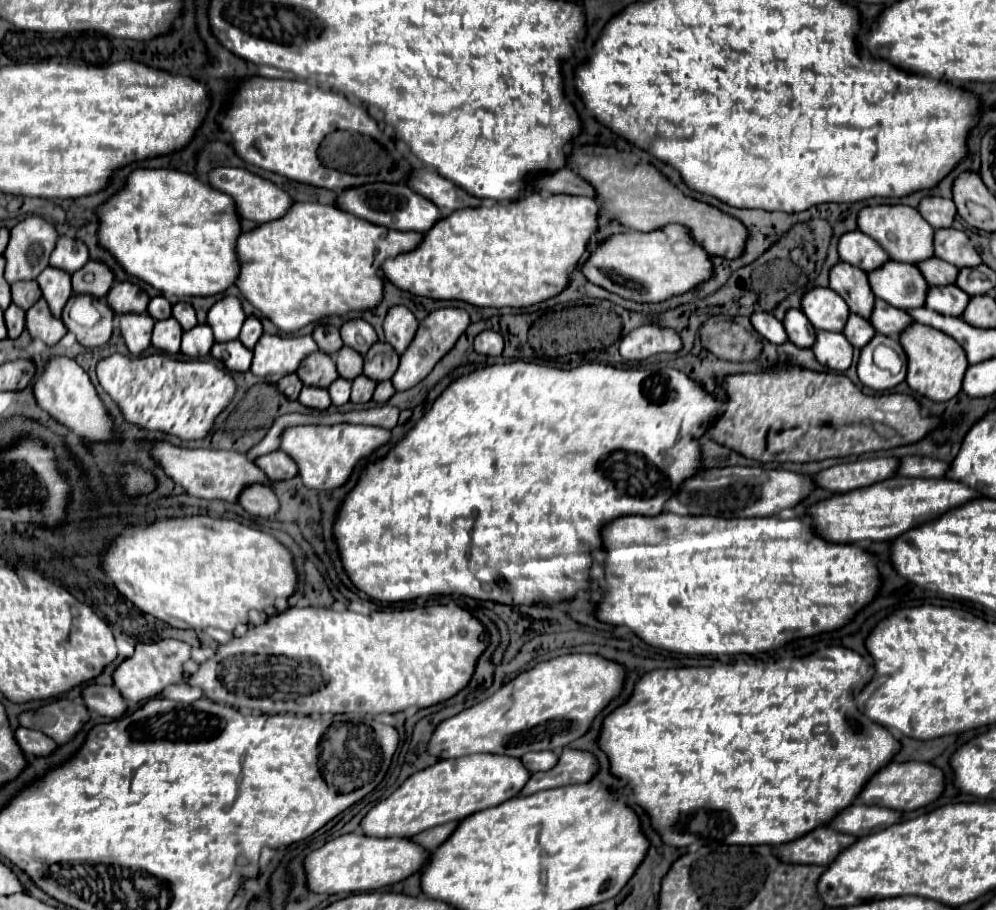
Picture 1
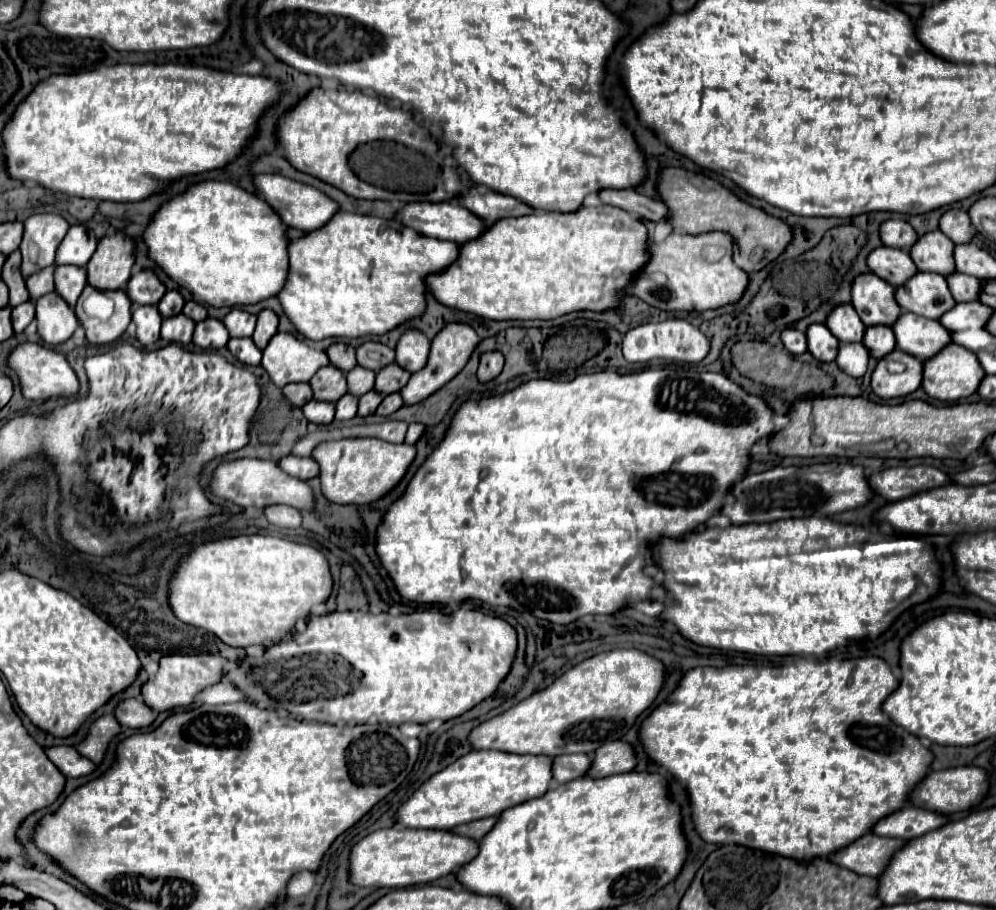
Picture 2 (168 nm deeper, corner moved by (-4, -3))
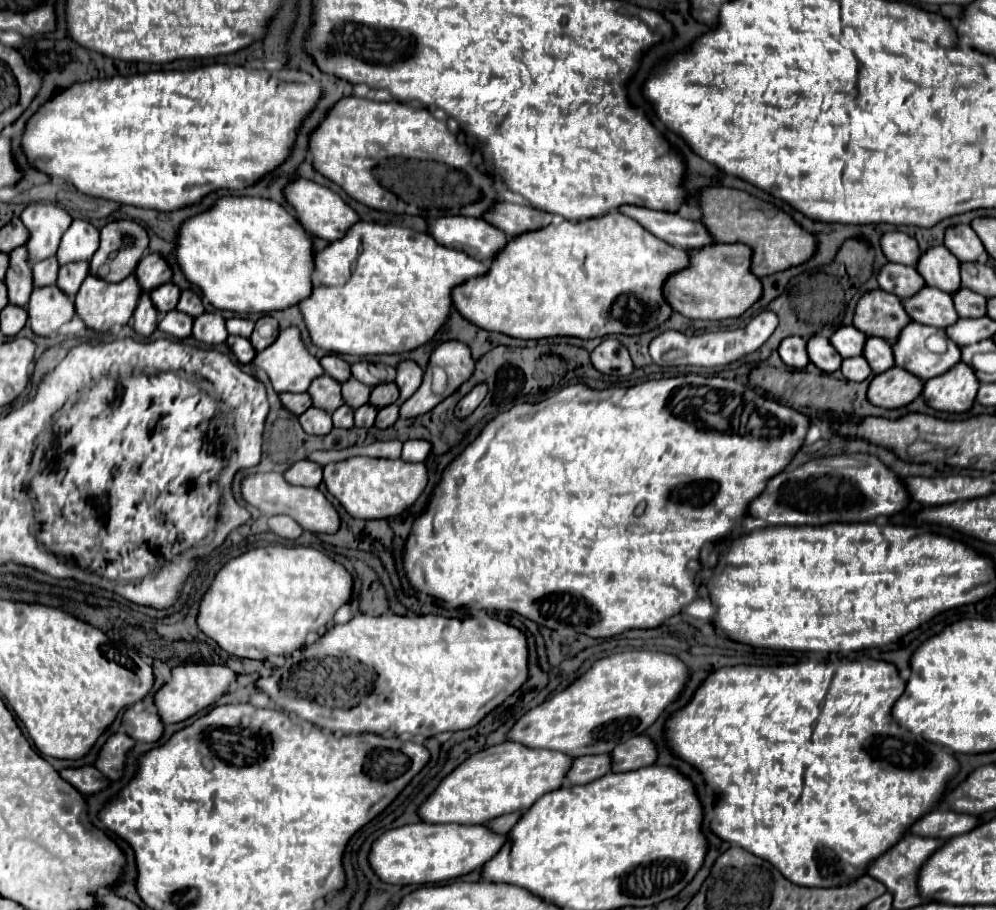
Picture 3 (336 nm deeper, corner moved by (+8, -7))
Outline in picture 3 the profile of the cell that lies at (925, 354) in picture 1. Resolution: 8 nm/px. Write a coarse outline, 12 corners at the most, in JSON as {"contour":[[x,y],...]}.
{"contour":[[965,363],[925,383],[923,399],[943,413],[973,407],[979,381]]}

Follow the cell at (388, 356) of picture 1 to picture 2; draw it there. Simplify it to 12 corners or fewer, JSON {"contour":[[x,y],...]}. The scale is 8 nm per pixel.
{"contour":[[397,363],[377,371],[375,391],[401,391],[411,373]]}

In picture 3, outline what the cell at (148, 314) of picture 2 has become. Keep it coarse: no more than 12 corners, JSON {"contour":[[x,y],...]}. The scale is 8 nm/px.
{"contour":[[145,293],[135,309],[135,331],[149,337],[157,329],[157,309]]}

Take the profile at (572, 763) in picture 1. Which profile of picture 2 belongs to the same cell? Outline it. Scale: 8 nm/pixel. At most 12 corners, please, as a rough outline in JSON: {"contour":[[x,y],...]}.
{"contour":[[609,741],[593,751],[585,777],[609,777],[635,767],[631,745]]}

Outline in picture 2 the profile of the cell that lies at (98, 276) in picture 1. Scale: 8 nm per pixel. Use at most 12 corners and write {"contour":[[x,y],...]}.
{"contour":[[103,237],[87,263],[87,285],[127,285],[133,241]]}

